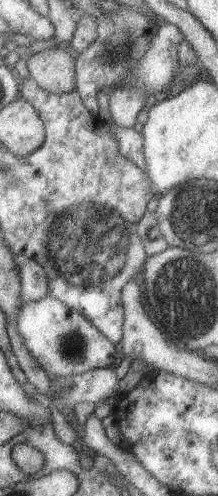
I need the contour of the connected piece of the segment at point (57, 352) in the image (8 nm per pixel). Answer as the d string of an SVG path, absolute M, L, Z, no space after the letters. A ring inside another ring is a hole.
M52 296L39 302L25 302L19 330L28 349L52 377L82 375L98 368L112 367L116 361L115 343L83 312Z

